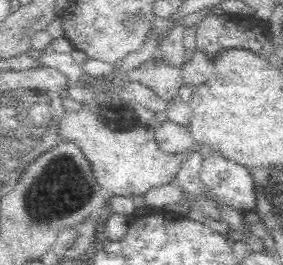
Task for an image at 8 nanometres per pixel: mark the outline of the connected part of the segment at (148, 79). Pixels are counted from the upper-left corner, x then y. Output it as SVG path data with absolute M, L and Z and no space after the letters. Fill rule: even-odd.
M145 62L141 67L135 68L130 71L128 74L114 74L111 78L105 78L113 80L115 82L124 82L124 81L136 81L145 85L149 89L153 90L159 98L162 98L167 104L173 103L173 101L178 99L178 92L181 88L181 83L179 80L180 69L170 69L166 67L163 62L159 67L154 67L152 63Z

